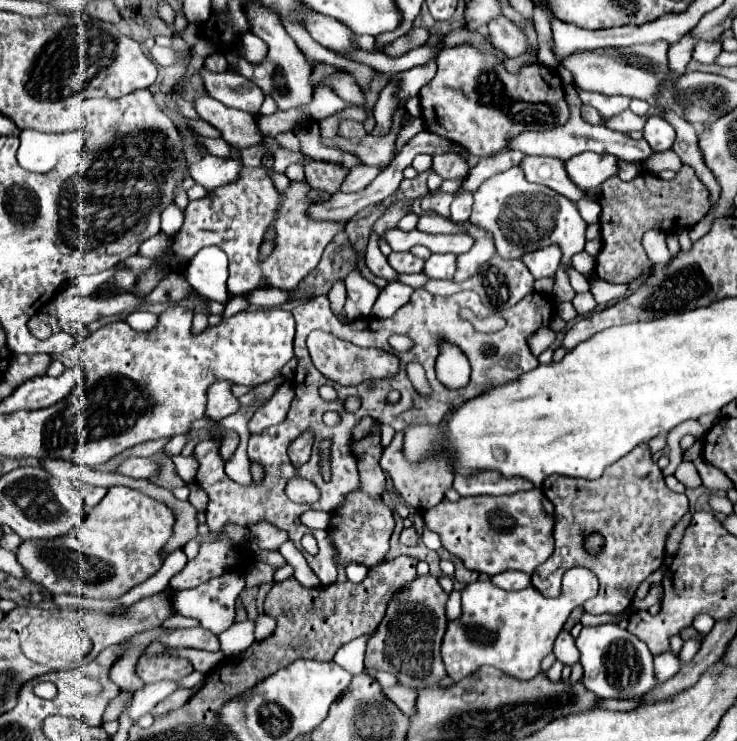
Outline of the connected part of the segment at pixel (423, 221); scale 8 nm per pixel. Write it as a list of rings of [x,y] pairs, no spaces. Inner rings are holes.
[[[421,216],[417,228],[423,230],[423,232],[429,232],[429,234],[457,234],[457,232],[463,232],[463,228],[459,228],[457,224],[453,224],[451,220],[443,218],[443,216]]]

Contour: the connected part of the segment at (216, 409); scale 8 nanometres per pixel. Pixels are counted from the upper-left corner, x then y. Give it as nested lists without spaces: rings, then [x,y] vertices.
[[[217,380],[209,386],[207,392],[207,416],[213,420],[221,420],[223,416],[229,416],[239,410],[239,398],[231,392],[235,384],[229,380]]]

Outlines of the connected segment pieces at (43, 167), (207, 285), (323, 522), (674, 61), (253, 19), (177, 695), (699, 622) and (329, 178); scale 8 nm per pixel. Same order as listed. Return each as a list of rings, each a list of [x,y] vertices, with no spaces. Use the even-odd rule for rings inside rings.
[[[21,130],[19,140],[21,146],[17,152],[17,160],[31,172],[49,172],[65,152],[73,148],[83,150],[83,142],[75,132],[45,134],[37,130]]]
[[[216,246],[201,248],[185,268],[185,276],[193,290],[199,294],[225,304],[229,300],[225,282],[227,282],[227,256]]]
[[[309,510],[309,512],[301,514],[301,522],[309,528],[327,528],[329,526],[329,512]]]
[[[687,32],[683,36],[683,40],[675,42],[669,48],[669,72],[673,75],[683,74],[687,68],[687,62],[691,60],[691,50],[695,48],[697,40],[691,36],[691,32]]]
[[[257,2],[247,4],[245,12],[247,12],[249,22],[251,22],[251,32],[267,42],[269,52],[267,52],[267,56],[265,56],[265,60],[261,64],[253,65],[239,56],[237,51],[234,50],[225,54],[228,65],[239,70],[239,74],[245,76],[247,80],[255,82],[263,90],[265,96],[271,96],[279,110],[291,110],[291,108],[307,106],[313,100],[313,86],[309,82],[311,66],[309,66],[305,54],[297,48],[295,40],[287,34],[287,30],[283,28],[283,24],[277,20],[277,16],[273,12],[265,10]]]
[[[179,689],[171,694],[170,697],[163,700],[160,703],[160,706],[157,706],[153,712],[155,712],[157,716],[161,716],[161,714],[165,714],[165,712],[181,708],[181,706],[183,706],[191,696],[192,693],[190,689]]]
[[[699,614],[695,620],[693,620],[693,628],[695,630],[699,630],[701,634],[707,634],[707,632],[711,632],[711,628],[715,626],[715,620],[713,618],[709,618],[709,616],[703,616],[703,614]]]
[[[311,162],[305,168],[307,182],[315,190],[339,190],[347,172],[349,172],[347,168],[339,164],[329,164],[329,162]]]

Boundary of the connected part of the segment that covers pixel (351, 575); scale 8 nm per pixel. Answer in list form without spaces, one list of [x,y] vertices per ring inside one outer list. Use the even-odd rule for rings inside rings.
[[[349,562],[347,564],[347,580],[351,580],[351,582],[365,580],[367,572],[369,572],[369,568],[363,566],[363,564],[359,564],[359,562]]]

